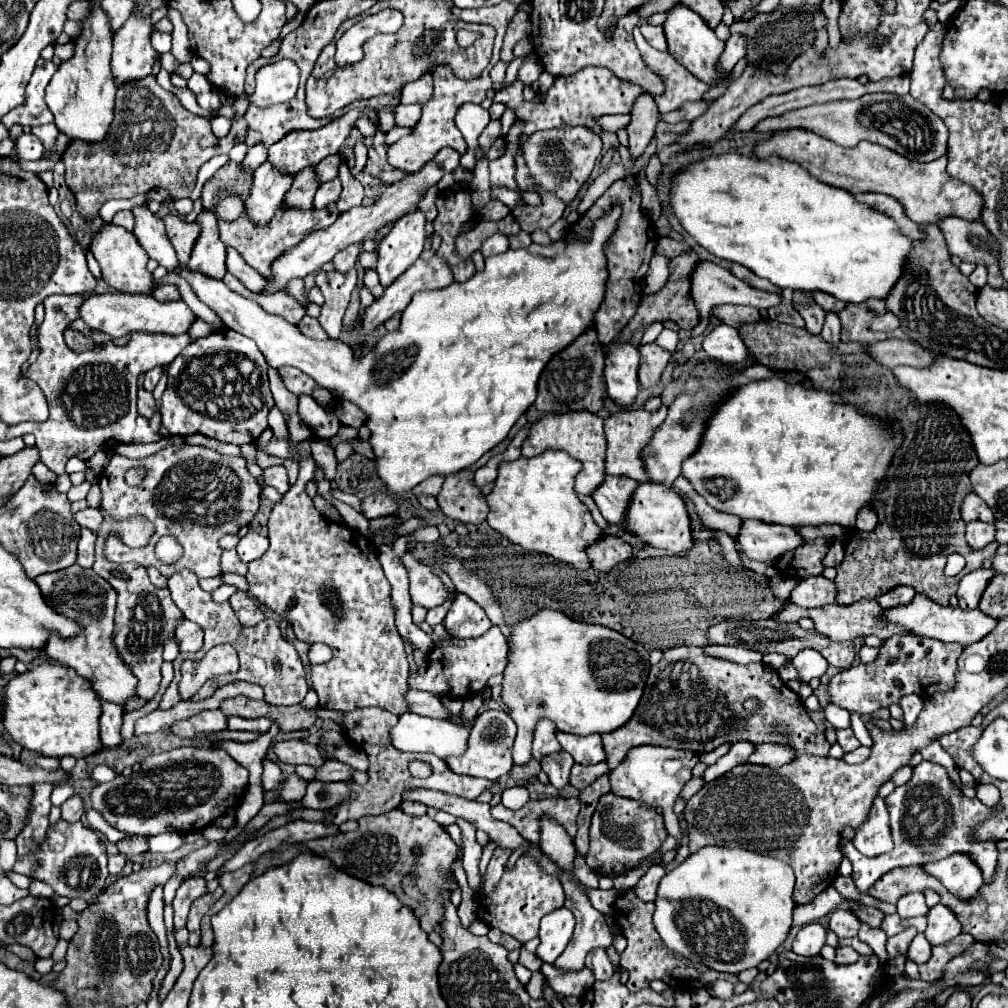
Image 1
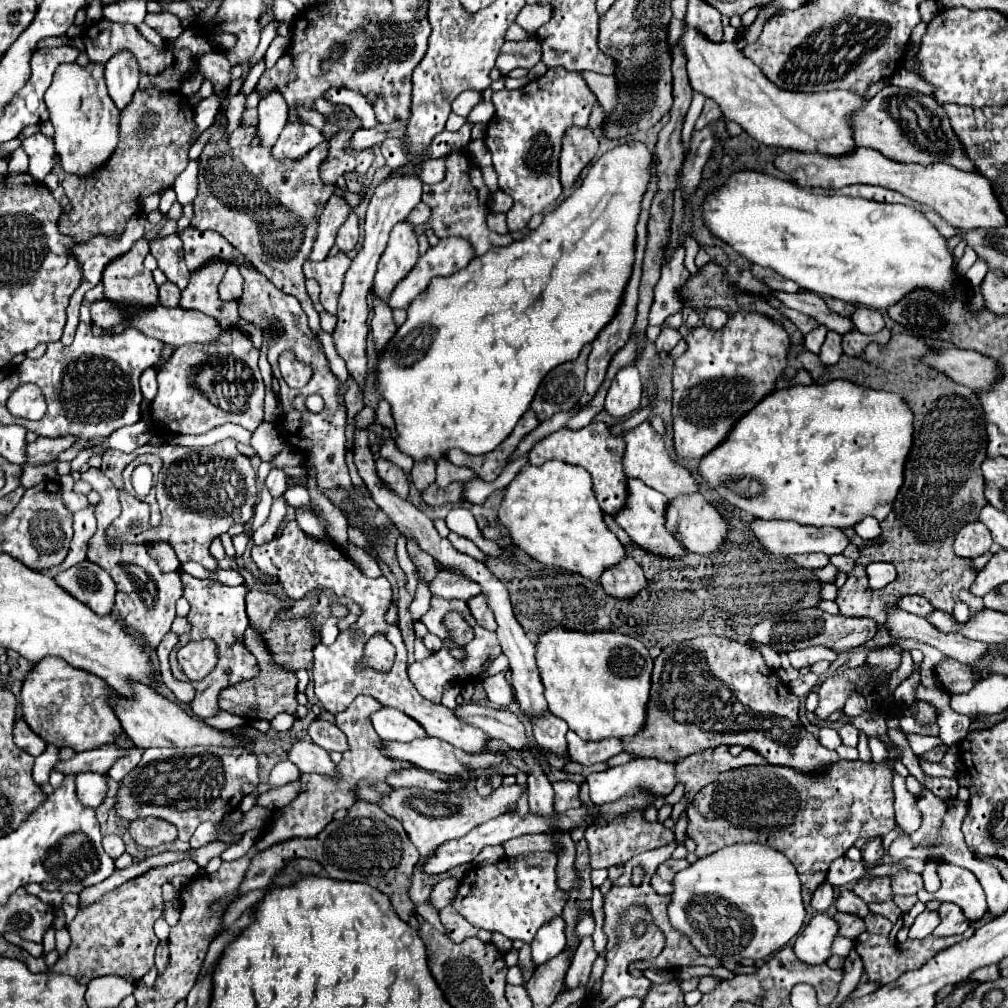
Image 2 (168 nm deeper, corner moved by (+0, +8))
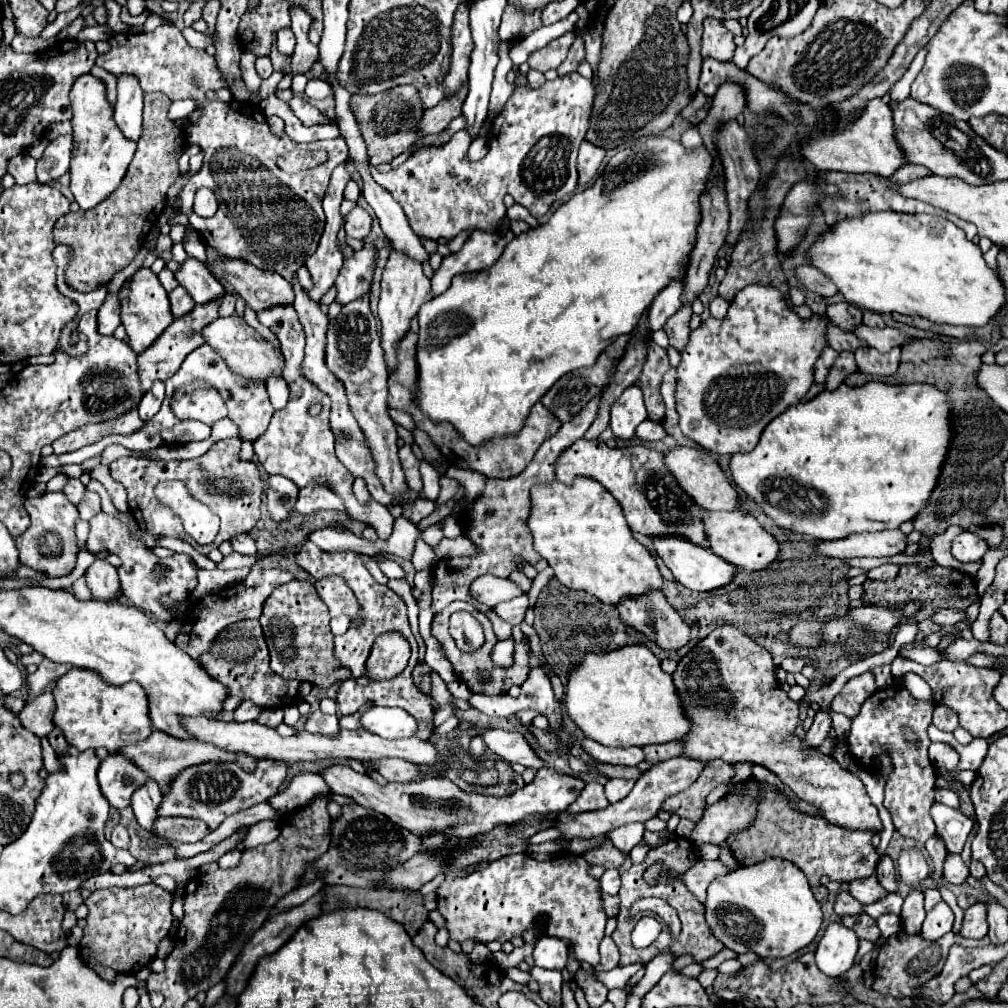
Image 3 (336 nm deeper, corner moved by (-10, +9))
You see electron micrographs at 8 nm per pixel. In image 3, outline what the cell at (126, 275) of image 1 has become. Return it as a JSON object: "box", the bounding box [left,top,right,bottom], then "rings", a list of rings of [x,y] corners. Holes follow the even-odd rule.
{"box":[119,270,173,354],"rings":[[[137,270],[135,276],[123,284],[119,296],[121,296],[121,322],[127,330],[129,346],[135,350],[135,354],[141,354],[173,322],[167,292],[161,286],[157,274],[153,274],[151,270]]]}

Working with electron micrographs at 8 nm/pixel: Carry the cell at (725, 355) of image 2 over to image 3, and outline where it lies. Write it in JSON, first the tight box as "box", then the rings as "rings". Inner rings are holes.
{"box":[675,286,827,454],"rings":[[[747,286],[731,302],[725,318],[709,316],[697,330],[691,332],[687,346],[681,352],[677,366],[675,404],[679,412],[679,428],[685,436],[715,454],[749,452],[757,446],[765,426],[783,414],[789,406],[801,402],[813,384],[813,370],[819,354],[827,348],[827,322],[823,314],[813,314],[811,320],[801,320],[785,296],[775,286]]]}

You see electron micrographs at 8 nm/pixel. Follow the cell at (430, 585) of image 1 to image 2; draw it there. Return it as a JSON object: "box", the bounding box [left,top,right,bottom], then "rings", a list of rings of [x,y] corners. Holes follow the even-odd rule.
{"box":[427,571,481,601],"rings":[[[439,571],[437,577],[427,583],[427,587],[433,595],[441,595],[443,599],[461,599],[461,601],[467,601],[469,597],[481,593],[475,581],[461,575],[449,575],[449,571]]]}

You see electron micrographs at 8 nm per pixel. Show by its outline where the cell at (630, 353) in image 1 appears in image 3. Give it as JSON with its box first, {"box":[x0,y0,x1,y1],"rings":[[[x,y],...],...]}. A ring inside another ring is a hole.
{"box":[611,386,647,442],"rings":[[[629,386],[611,406],[611,430],[615,438],[627,442],[635,438],[635,430],[643,420],[647,420],[647,410],[641,388]]]}

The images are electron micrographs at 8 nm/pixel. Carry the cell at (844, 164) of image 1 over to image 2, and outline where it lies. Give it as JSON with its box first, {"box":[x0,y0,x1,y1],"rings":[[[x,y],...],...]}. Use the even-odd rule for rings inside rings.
{"box":[775,147,1007,229],"rings":[[[857,147],[849,155],[813,155],[805,151],[783,151],[775,159],[775,167],[787,173],[803,187],[825,187],[825,189],[841,189],[853,183],[879,185],[885,189],[899,191],[901,195],[929,205],[937,211],[949,225],[957,229],[973,229],[973,227],[1003,227],[1007,225],[1005,215],[999,209],[999,201],[991,191],[989,181],[979,173],[959,171],[957,167],[949,167],[947,163],[931,163],[931,165],[915,165],[915,163],[897,163],[873,151],[869,147]]]}

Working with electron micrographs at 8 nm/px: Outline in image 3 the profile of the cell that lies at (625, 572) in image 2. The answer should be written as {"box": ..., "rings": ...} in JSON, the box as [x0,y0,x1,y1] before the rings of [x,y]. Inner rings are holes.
{"box":[617,592,691,652],"rings":[[[649,592],[645,596],[623,600],[617,606],[617,610],[619,610],[619,618],[621,618],[623,624],[627,624],[633,630],[645,634],[649,640],[653,640],[659,648],[663,648],[667,652],[679,650],[685,644],[689,644],[689,640],[691,640],[691,628],[689,628],[689,624],[677,614],[677,610],[667,602],[667,598],[661,592]]]}

